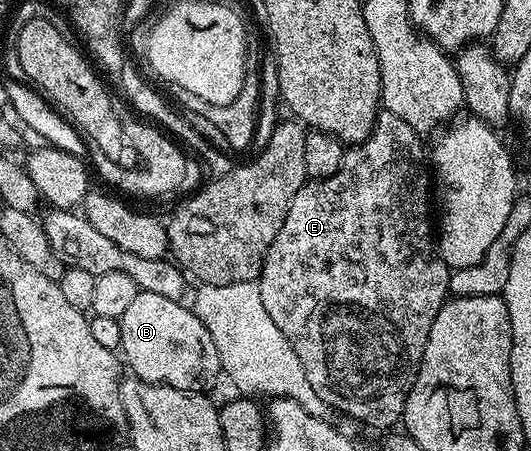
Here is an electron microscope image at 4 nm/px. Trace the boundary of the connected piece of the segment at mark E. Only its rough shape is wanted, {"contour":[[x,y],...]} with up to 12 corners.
{"contour":[[378,110],[259,280],[315,395],[404,418],[449,295],[417,131]]}

